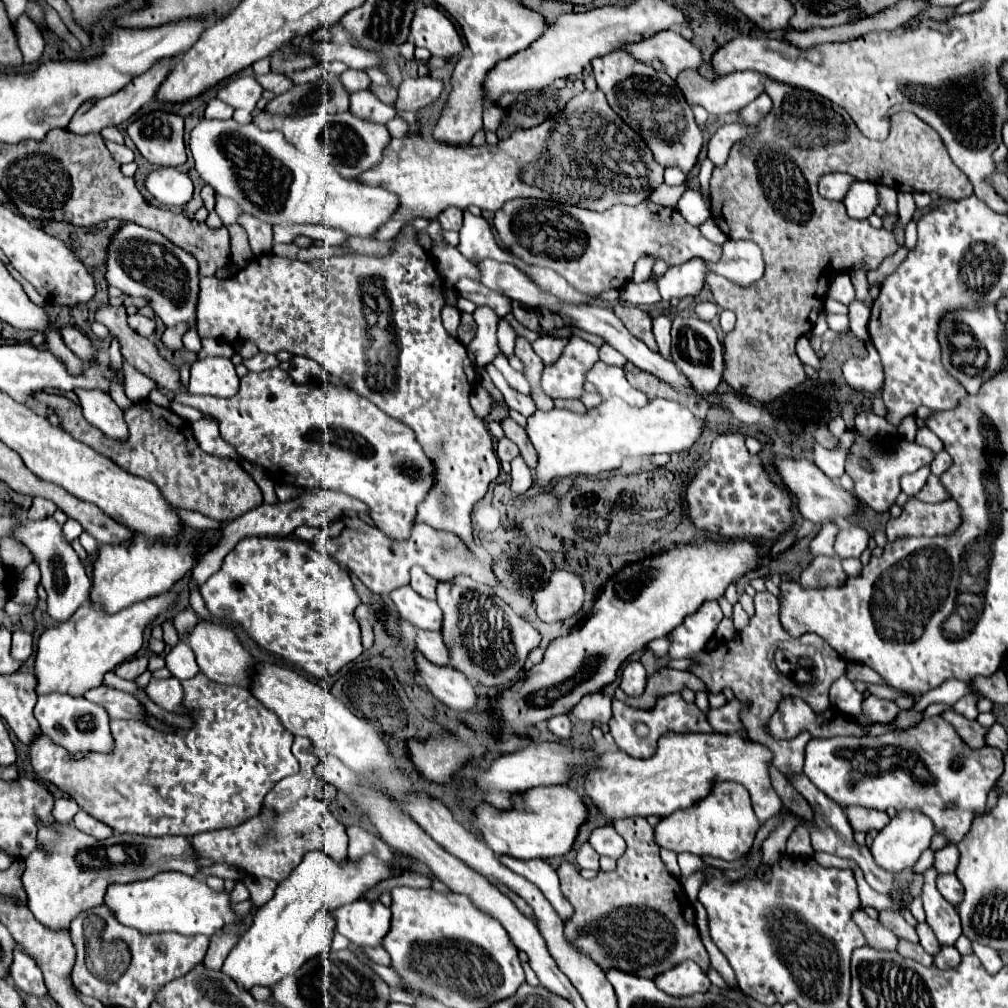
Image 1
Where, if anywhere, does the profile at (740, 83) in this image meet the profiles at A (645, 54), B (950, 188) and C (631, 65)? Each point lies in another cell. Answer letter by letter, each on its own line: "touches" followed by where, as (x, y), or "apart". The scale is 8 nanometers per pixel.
A: touches (685, 69)
B: touches (764, 84)
C: touches (682, 92)

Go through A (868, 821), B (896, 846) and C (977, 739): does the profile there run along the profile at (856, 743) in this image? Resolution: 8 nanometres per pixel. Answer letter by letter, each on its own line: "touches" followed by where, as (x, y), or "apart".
A: touches (865, 807)
B: touches (923, 814)
C: touches (959, 735)

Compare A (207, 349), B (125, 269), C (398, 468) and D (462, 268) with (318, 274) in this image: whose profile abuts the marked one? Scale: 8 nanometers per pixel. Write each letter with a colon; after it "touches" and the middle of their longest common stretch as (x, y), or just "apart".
A: touches (219, 340)
B: touches (196, 308)
C: touches (414, 437)
D: touches (437, 268)

